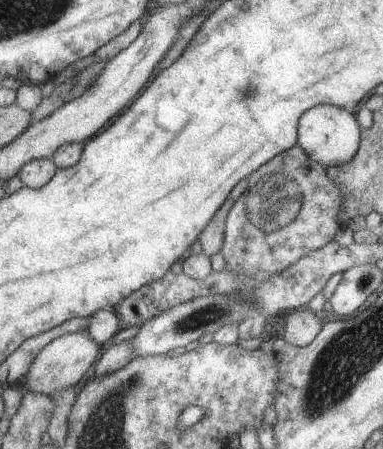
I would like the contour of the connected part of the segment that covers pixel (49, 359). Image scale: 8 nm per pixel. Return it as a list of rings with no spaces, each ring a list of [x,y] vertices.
[[[70,333],[47,344],[25,376],[28,391],[52,396],[58,390],[76,386],[102,355],[103,346],[89,334]]]

